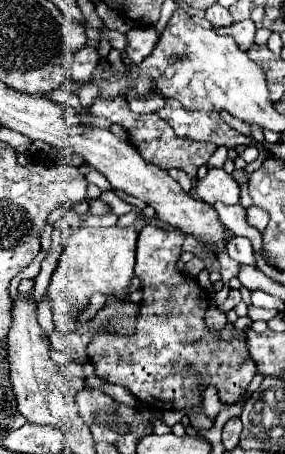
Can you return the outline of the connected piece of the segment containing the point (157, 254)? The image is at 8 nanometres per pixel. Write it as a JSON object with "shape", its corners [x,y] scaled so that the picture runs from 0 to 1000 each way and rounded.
{"shape":[[[509,496],[481,526],[481,584],[474,606],[495,615],[502,663],[481,685],[474,703],[474,733],[467,738],[411,738],[382,720],[347,716],[319,756],[305,760],[312,800],[333,808],[333,826],[375,844],[411,844],[453,857],[481,883],[516,888],[530,905],[649,905],[677,941],[740,945],[747,923],[719,914],[719,905],[677,905],[684,896],[712,901],[712,866],[733,848],[747,848],[768,866],[768,883],[796,896],[860,883],[867,852],[902,826],[902,808],[874,786],[867,756],[853,729],[832,729],[818,711],[796,711],[782,729],[740,729],[719,716],[719,685],[740,672],[733,645],[670,610],[621,597],[621,575],[635,570],[635,540],[649,531],[649,513],[614,500],[551,500]]]}

